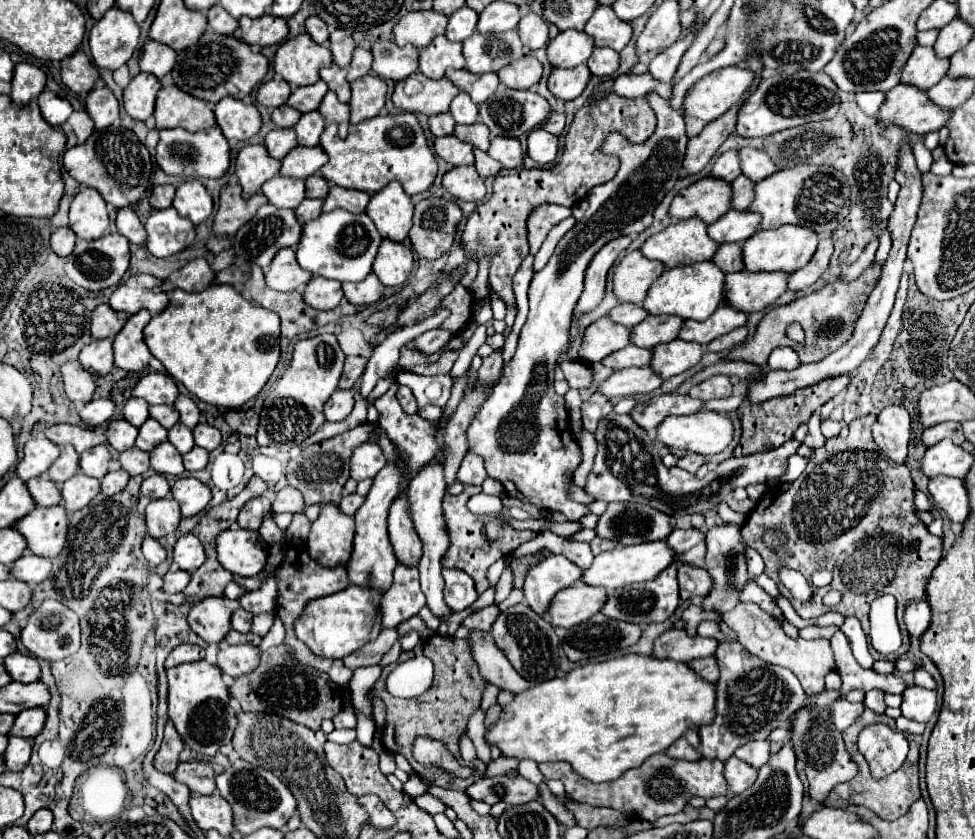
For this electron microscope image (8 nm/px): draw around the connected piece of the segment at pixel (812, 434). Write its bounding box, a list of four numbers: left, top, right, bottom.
[803,415,826,447]

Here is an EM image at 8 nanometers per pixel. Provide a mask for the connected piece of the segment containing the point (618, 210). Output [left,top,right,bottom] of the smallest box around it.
[468,91,686,521]

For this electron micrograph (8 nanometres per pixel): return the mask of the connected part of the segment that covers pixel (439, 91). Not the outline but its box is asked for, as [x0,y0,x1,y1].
[392,71,460,115]

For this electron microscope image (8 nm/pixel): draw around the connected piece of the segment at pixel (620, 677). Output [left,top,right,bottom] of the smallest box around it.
[486,653,716,783]

